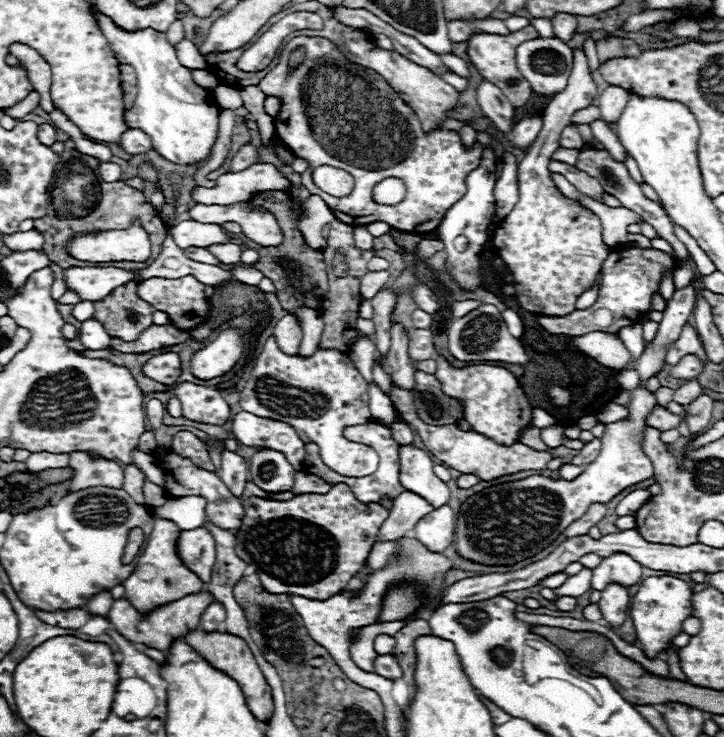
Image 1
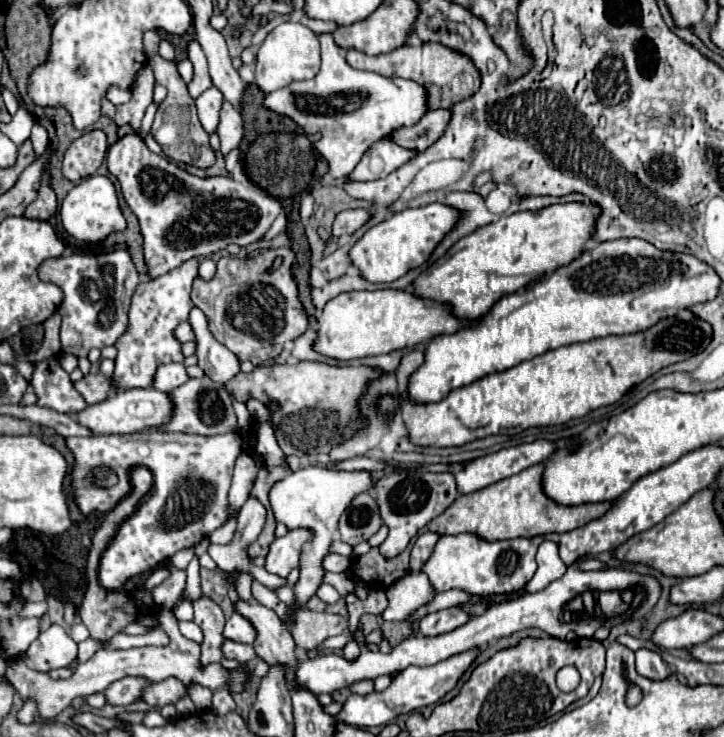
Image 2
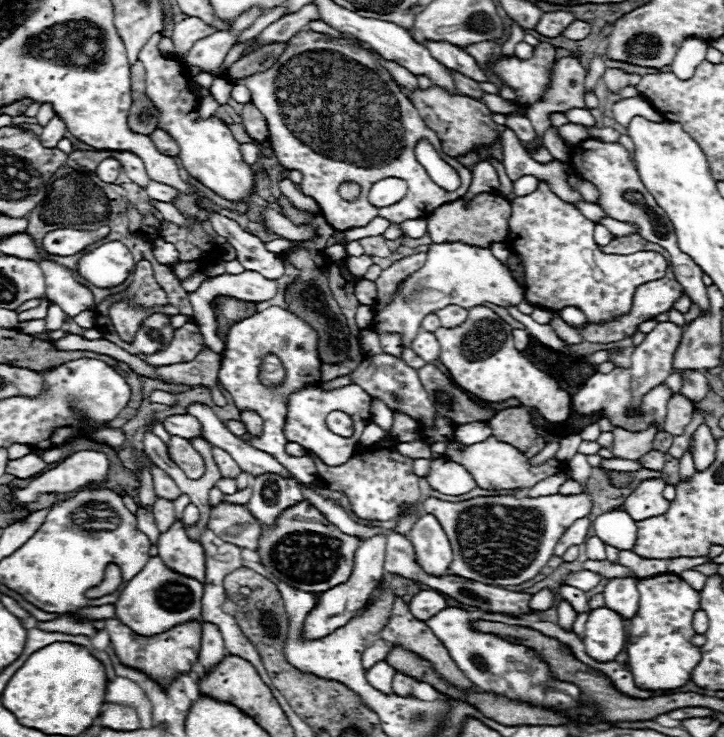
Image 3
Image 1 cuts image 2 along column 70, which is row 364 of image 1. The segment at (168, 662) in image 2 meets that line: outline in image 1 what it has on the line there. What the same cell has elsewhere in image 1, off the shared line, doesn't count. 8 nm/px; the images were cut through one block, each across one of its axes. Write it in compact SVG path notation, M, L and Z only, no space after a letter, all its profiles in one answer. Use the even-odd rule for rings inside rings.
M682 356L676 366L670 366L670 376L672 378L682 378L682 380L692 380L702 370L704 370L704 366L696 356Z

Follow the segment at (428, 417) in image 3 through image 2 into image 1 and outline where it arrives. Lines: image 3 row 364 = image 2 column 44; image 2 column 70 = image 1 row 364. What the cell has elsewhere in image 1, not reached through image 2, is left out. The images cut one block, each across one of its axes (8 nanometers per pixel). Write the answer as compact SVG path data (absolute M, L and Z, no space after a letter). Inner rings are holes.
M392 324L390 328L392 334L392 344L388 350L388 356L380 362L384 372L396 382L400 384L400 388L414 388L414 364L408 356L408 334L402 328L402 324Z

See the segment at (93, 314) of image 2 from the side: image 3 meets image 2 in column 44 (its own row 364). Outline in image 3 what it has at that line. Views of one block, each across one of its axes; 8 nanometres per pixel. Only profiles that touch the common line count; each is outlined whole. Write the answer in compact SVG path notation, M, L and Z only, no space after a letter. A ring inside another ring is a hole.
M268 354L260 364L260 382L264 386L276 386L284 382L284 376L286 376L286 370L282 368L280 358L274 354Z

